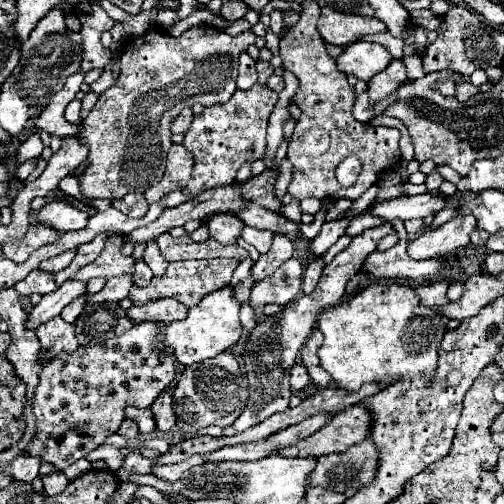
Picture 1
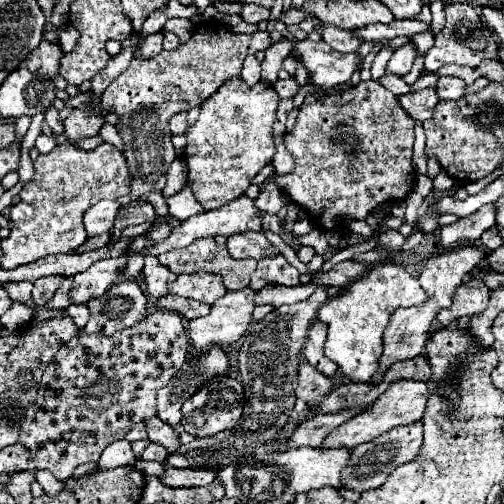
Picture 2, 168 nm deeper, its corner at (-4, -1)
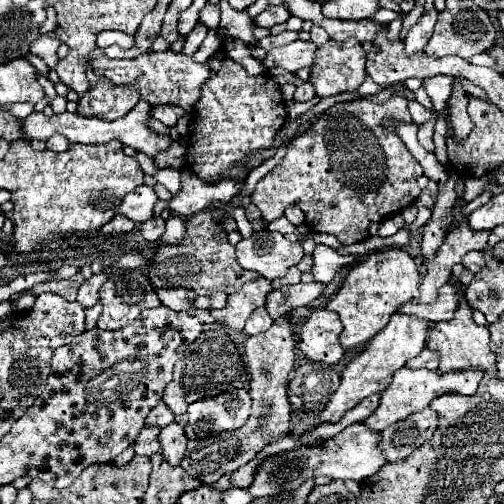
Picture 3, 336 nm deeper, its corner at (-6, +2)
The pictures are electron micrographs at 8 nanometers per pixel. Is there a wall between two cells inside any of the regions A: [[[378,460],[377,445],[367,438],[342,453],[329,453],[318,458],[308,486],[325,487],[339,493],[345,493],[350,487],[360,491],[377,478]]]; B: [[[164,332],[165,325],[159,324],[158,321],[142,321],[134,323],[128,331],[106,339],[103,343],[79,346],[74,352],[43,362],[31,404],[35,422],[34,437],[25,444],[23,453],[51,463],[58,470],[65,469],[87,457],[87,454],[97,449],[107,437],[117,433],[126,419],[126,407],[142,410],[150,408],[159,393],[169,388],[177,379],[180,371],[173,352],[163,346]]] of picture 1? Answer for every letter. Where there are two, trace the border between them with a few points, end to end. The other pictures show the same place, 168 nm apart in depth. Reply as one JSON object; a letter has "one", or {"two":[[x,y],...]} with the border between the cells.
{"A":"one","B":"one"}

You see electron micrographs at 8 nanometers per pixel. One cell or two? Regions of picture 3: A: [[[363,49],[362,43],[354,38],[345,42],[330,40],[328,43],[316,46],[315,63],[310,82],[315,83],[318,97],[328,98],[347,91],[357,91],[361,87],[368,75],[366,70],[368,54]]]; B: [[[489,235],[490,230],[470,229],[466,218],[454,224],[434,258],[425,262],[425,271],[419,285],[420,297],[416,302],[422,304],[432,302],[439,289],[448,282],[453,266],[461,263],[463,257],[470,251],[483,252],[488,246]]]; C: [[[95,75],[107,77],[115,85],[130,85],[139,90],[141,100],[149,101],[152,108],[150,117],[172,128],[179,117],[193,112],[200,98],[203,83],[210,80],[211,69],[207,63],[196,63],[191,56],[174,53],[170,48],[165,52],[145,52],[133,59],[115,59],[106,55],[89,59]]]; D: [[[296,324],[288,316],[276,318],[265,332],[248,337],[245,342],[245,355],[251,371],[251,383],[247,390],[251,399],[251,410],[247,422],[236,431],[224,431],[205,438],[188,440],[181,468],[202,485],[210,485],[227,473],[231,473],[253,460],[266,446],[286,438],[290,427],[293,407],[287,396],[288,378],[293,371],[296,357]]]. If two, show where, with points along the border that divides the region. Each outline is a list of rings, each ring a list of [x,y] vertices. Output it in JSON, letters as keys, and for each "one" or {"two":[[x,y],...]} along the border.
{"A":"one","B":"one","C":{"two":[[152,106],[160,103],[173,104],[185,112]]},"D":"one"}

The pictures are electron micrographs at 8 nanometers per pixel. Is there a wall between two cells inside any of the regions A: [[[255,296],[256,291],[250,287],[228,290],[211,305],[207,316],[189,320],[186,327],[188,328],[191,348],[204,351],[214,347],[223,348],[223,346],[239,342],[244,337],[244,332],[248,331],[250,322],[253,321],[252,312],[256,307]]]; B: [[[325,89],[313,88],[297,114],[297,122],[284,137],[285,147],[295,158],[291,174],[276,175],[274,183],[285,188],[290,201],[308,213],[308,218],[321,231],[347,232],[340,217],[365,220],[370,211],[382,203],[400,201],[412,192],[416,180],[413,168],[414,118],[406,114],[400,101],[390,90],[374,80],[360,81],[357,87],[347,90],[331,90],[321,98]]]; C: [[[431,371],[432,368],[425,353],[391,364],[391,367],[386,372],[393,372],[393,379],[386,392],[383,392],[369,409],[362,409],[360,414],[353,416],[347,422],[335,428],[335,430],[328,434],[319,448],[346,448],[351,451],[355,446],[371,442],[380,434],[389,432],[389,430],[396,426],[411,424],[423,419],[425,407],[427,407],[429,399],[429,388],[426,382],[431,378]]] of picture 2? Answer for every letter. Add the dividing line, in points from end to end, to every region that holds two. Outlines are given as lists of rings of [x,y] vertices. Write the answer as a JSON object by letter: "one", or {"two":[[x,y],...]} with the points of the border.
{"A":"one","B":"one","C":{"two":[[392,382],[398,378],[425,382]]}}

